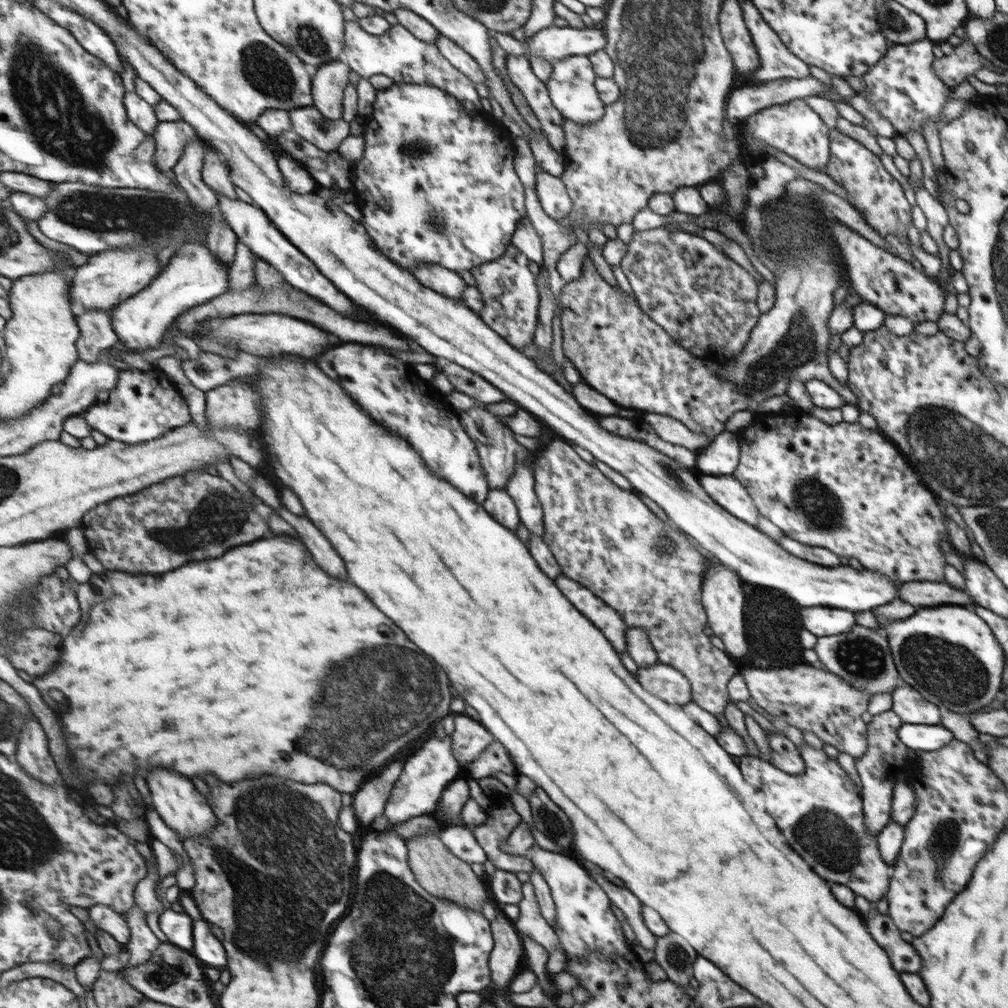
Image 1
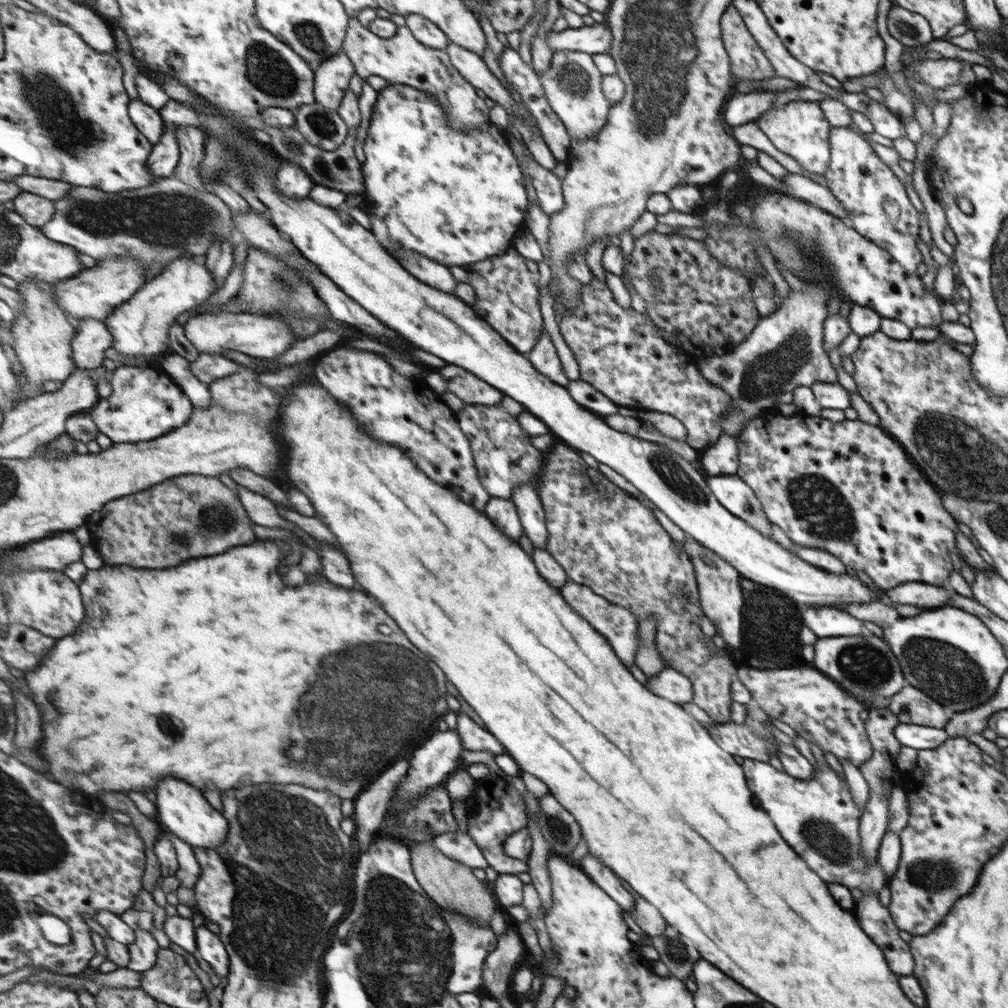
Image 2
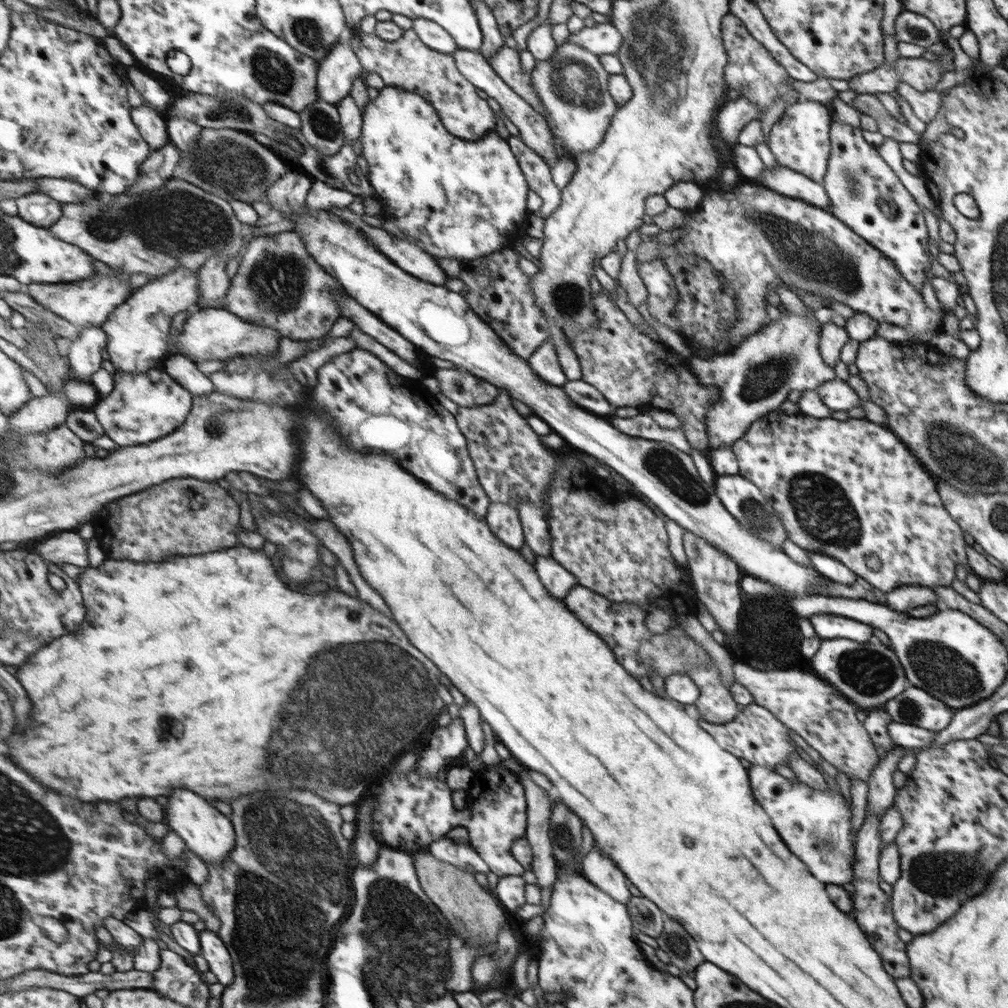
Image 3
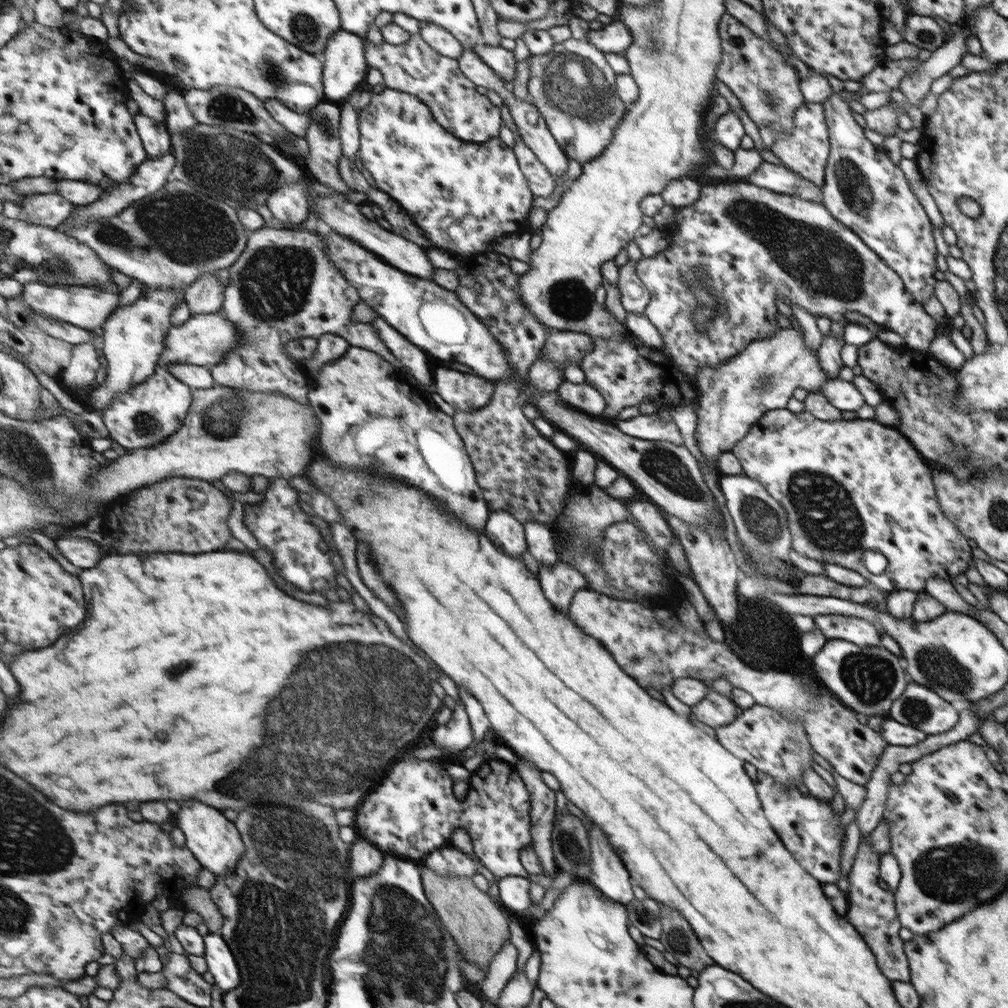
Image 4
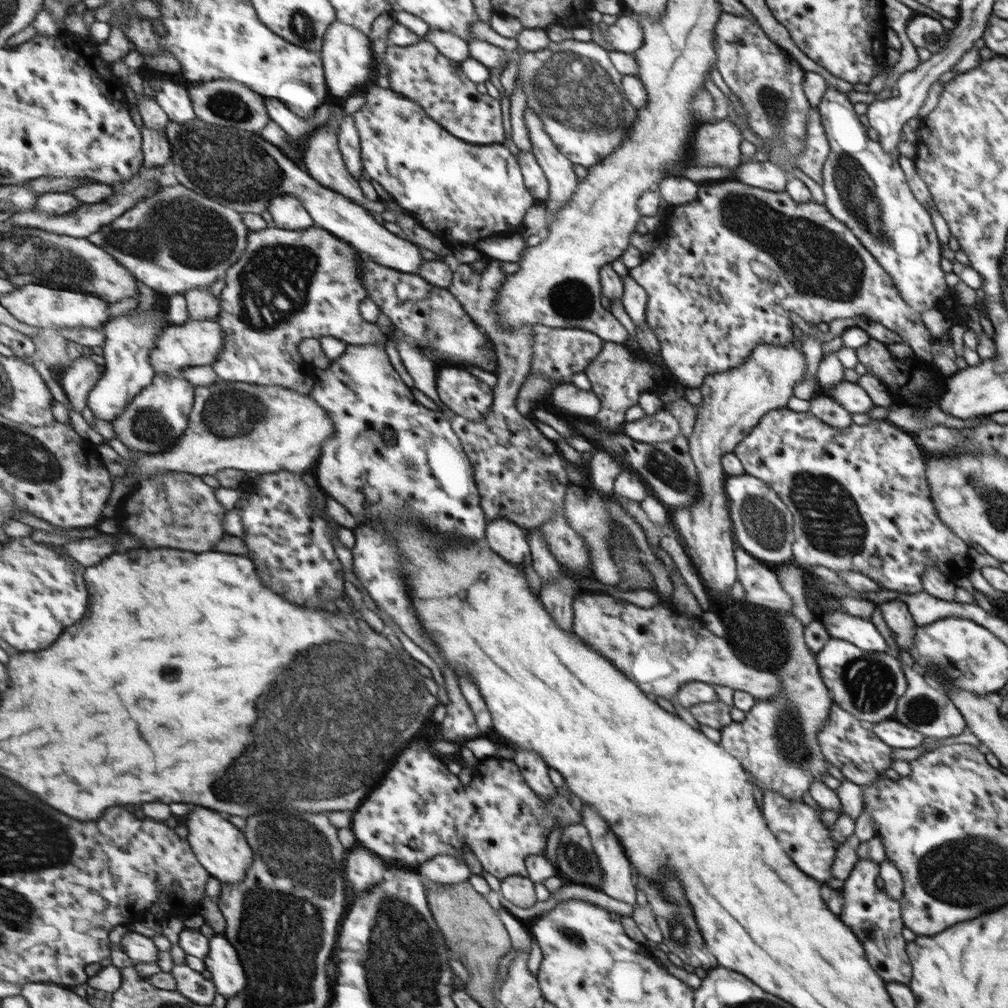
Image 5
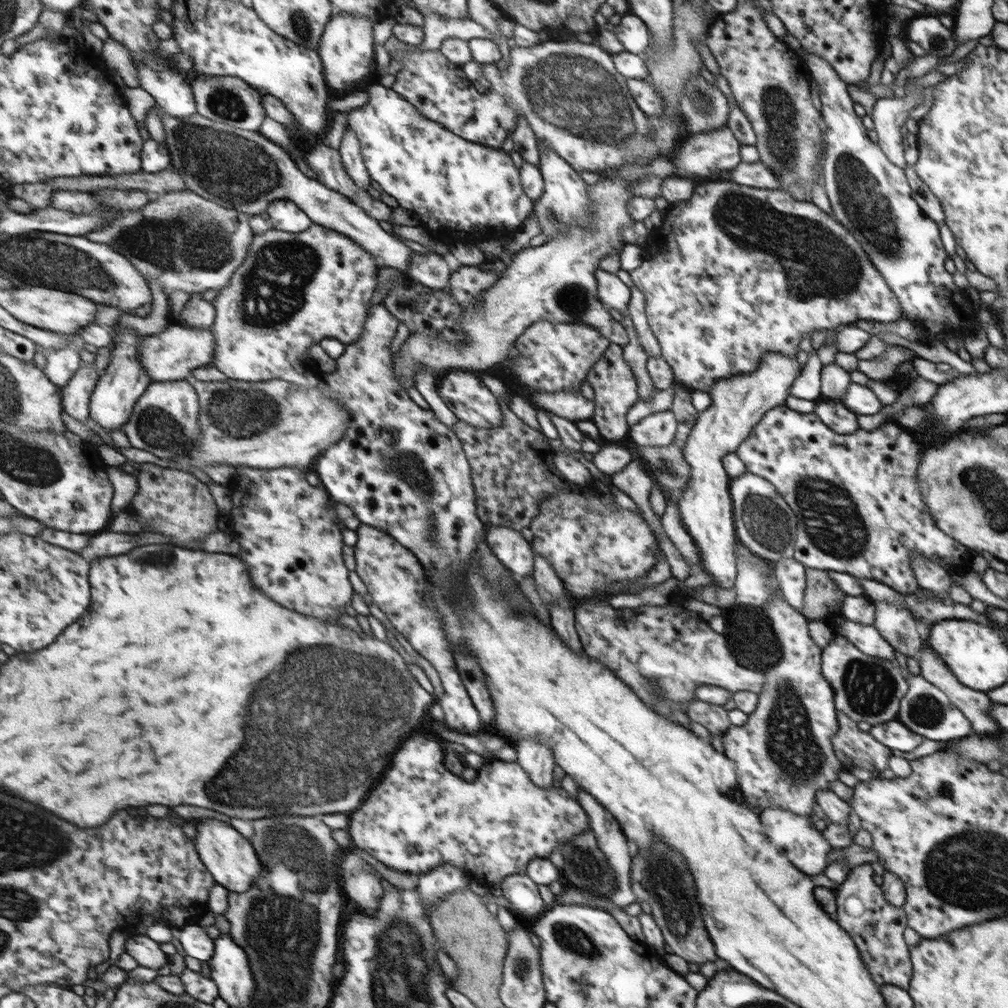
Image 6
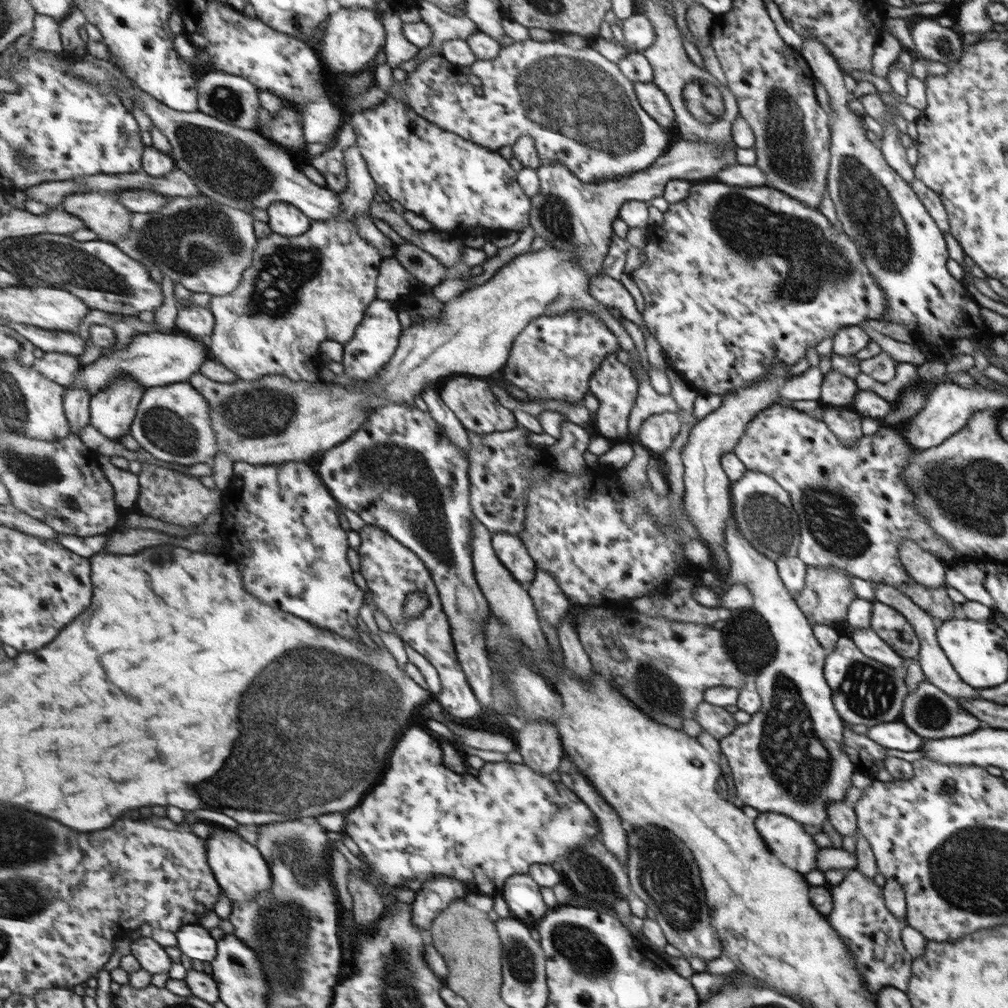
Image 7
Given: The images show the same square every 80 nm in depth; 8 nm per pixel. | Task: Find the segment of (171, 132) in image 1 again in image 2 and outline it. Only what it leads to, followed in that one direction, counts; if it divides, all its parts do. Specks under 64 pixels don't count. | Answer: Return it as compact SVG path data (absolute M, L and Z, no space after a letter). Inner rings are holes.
M166 123L164 135L161 140L154 145L151 158L148 160L148 169L157 180L161 177L171 177L175 168L180 163L180 146L177 140L177 124Z

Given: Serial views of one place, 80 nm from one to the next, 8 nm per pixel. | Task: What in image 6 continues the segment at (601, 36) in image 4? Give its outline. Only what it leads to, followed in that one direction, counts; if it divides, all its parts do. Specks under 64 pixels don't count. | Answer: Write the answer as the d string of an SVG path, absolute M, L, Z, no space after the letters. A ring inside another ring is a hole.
M631 12L621 16L619 24L614 26L615 37L622 44L625 51L633 54L642 54L649 48L651 35L644 22Z

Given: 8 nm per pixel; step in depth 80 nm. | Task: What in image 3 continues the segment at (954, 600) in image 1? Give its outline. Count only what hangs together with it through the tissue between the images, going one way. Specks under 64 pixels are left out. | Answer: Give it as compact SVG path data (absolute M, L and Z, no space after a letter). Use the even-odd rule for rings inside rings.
M903 585L893 589L893 592L887 592L886 604L889 608L897 612L909 612L915 606L923 604L938 604L938 598L930 587Z

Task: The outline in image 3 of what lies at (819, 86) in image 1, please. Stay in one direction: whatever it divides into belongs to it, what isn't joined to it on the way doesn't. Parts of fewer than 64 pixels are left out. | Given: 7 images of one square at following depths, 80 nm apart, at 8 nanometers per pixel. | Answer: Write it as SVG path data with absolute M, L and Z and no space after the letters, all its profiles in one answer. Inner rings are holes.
M737 96L735 100L726 101L722 105L719 114L716 116L716 129L720 132L721 138L725 144L737 144L737 134L747 122L758 119L763 112L742 96Z

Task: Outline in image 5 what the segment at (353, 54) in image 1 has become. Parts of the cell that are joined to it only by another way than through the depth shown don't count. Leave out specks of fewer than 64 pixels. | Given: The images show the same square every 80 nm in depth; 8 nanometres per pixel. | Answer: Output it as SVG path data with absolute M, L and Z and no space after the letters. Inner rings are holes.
M423 38L417 44L407 47L389 45L385 54L376 54L376 67L384 64L389 67L389 88L404 93L417 101L417 104L423 105L428 115L433 120L441 122L453 136L461 137L464 141L473 144L493 144L494 142L503 142L501 135L501 119L499 110L499 101L493 99L489 94L481 94L477 90L477 83L473 82L462 69L462 63L447 58L441 51L427 38Z

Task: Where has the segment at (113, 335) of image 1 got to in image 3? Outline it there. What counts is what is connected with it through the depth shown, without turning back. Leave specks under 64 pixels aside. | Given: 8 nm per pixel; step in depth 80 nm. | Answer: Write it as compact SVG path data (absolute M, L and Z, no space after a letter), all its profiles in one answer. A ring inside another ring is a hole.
M101 325L90 326L81 331L79 338L71 341L69 360L71 379L91 383L93 374L103 369L105 358L101 356L108 347L108 334Z

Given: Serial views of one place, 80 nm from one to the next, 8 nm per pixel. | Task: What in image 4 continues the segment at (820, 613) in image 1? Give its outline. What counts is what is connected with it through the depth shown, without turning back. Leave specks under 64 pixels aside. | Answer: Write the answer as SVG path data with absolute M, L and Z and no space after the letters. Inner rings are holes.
M817 615L812 617L814 626L823 636L849 640L857 646L878 646L880 632L870 622L850 616Z

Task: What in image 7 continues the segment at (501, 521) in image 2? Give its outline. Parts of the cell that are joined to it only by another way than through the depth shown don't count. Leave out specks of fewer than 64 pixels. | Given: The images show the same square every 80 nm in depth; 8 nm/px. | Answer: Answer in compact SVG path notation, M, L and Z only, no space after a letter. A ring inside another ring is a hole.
M493 532L493 550L499 562L518 583L531 583L535 578L535 561L517 534Z

